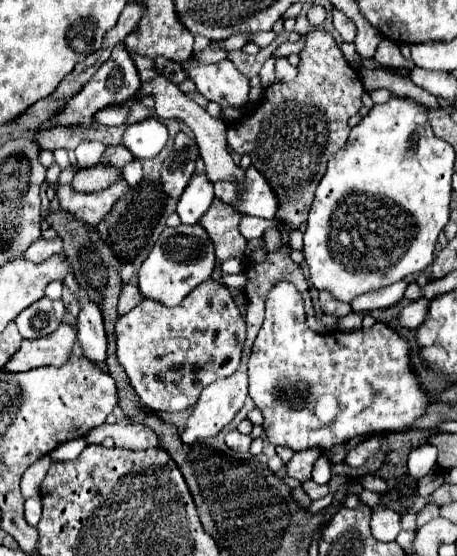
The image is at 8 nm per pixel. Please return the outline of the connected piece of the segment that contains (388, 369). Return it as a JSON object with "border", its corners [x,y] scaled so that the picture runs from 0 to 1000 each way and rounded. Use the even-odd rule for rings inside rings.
{"border":[[[615,504],[606,507],[589,529],[584,529],[584,561],[580,561],[580,579],[562,601],[562,612],[549,626],[549,640],[545,640],[545,712],[554,716],[558,730],[575,741],[575,773],[584,781],[584,791],[597,799],[597,802],[628,802],[637,806],[641,813],[659,813],[659,809],[676,809],[676,806],[724,806],[724,802],[737,802],[737,799],[759,799],[768,788],[777,784],[790,784],[790,781],[829,781],[838,773],[851,773],[851,777],[886,777],[895,770],[895,763],[921,748],[939,727],[930,705],[921,701],[917,694],[917,683],[912,676],[904,673],[904,665],[895,662],[895,619],[886,608],[877,608],[869,601],[869,594],[860,594],[856,586],[838,583],[838,579],[825,579],[821,586],[812,586],[807,594],[781,594],[781,597],[724,597],[724,601],[694,601],[685,597],[681,590],[672,590],[672,579],[667,579],[667,568],[663,568],[663,536],[654,529],[654,522],[628,507],[628,504]]]}

